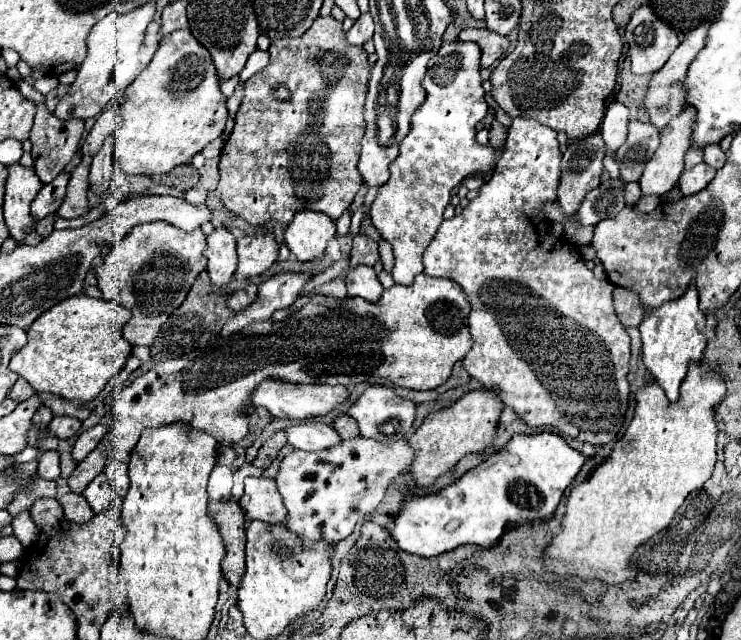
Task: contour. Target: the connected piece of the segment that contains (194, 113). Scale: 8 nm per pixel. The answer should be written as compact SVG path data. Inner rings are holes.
M176 30L160 40L160 48L150 66L128 86L122 104L118 104L122 126L116 132L114 162L126 174L164 174L174 166L188 164L208 142L224 132L228 110L220 90L220 76L212 64L210 52L188 30Z

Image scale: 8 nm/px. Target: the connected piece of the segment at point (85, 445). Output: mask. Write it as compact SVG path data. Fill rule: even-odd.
M98 424L98 426L86 430L84 434L80 434L80 438L76 440L76 444L74 444L74 448L72 448L72 456L74 456L74 460L76 460L76 462L82 462L82 460L84 460L84 458L98 446L98 442L104 438L106 430L108 430L106 426Z

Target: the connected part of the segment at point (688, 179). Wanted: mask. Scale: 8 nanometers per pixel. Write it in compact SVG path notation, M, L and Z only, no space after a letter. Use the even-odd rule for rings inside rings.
M704 162L696 164L690 170L684 170L682 176L680 176L680 180L678 180L680 192L684 196L692 196L692 194L700 192L702 188L706 188L712 182L714 174L716 174L716 170L712 166L708 166L708 164L704 164Z

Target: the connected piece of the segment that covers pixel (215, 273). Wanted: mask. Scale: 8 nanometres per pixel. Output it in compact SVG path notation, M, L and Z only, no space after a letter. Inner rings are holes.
M214 228L206 238L206 258L208 258L208 276L216 288L224 288L236 270L236 236L228 228Z

